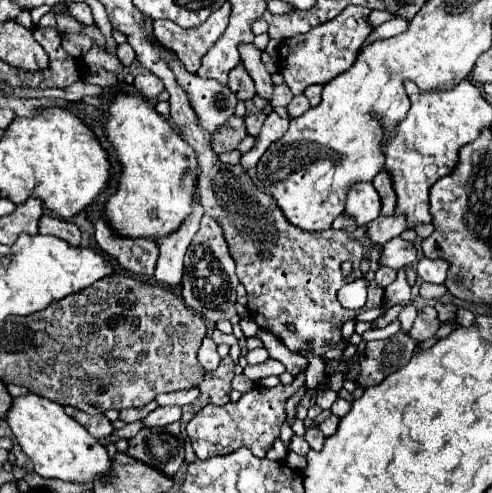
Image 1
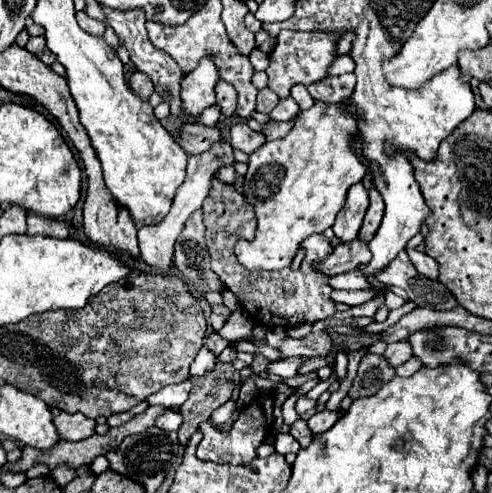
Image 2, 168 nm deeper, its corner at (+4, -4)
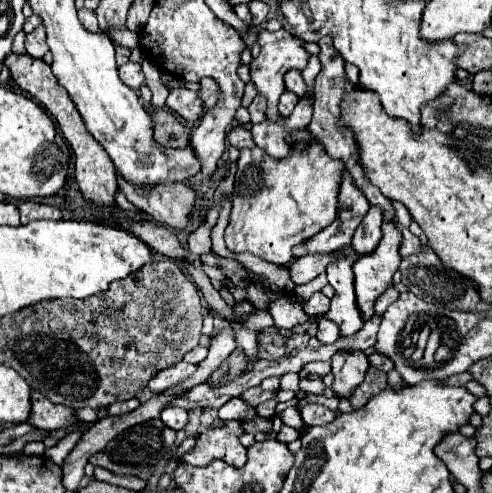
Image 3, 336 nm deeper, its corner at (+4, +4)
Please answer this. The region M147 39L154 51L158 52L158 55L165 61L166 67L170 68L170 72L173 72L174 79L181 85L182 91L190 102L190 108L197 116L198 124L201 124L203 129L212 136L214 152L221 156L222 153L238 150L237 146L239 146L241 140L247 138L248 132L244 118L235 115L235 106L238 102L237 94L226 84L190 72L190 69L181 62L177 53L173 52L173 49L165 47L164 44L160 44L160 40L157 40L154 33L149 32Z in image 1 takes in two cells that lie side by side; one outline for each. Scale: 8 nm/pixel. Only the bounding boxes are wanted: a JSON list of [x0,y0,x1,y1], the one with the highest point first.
[[147,32,238,137],[212,116,248,155]]

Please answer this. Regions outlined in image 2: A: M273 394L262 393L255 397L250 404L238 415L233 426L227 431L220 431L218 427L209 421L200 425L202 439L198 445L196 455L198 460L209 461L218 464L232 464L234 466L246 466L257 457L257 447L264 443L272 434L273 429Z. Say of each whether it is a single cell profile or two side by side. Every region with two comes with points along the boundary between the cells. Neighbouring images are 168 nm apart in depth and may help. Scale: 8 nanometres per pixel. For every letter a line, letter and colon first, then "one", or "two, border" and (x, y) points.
A: one

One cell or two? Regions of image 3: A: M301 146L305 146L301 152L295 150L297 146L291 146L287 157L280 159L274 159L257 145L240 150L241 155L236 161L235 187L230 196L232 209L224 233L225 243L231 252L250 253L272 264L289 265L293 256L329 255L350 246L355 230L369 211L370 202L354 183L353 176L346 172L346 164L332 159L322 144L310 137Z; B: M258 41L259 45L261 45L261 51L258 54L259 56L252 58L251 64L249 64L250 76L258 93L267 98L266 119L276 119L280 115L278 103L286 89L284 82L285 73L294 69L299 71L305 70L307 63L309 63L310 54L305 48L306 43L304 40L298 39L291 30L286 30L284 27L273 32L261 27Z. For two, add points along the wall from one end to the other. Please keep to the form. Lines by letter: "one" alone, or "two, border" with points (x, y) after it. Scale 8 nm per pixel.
A: two, border (345, 171), (340, 181), (336, 215), (332, 222), (295, 245), (291, 251), (294, 255)
B: one

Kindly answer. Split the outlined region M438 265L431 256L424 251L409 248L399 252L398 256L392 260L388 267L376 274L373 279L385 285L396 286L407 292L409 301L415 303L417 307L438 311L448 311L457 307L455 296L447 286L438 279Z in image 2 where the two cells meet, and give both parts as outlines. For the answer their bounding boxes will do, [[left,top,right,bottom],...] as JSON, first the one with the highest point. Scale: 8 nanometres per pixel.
[[406,248,439,280],[373,250,457,311]]

